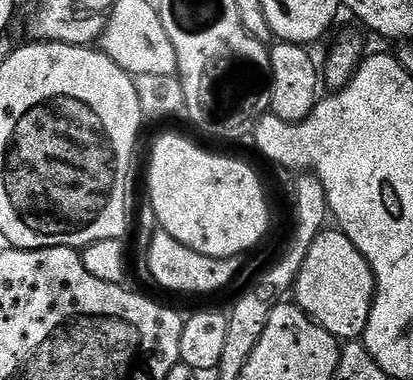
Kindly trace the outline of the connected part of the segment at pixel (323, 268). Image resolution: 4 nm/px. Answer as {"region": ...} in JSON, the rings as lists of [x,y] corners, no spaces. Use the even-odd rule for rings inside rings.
{"region":[[[323,229],[311,245],[291,294],[297,297],[294,299],[298,308],[315,324],[331,332],[331,336],[338,340],[357,340],[367,328],[377,285],[359,248],[355,248],[355,244],[351,244],[349,237],[340,229],[332,229]]]}

